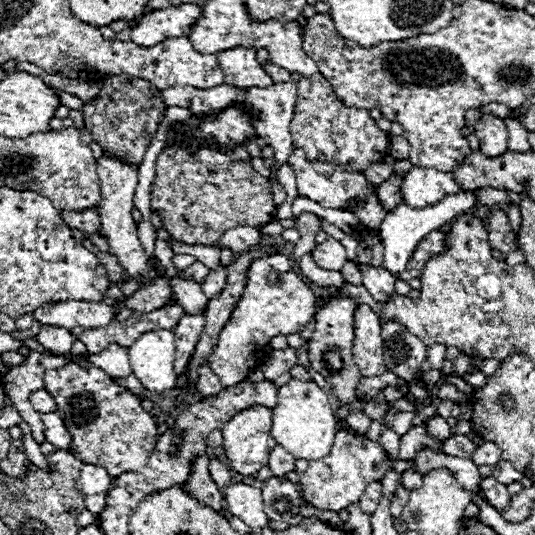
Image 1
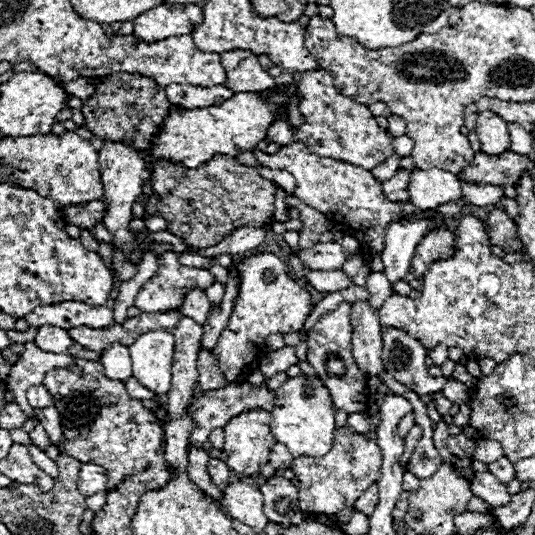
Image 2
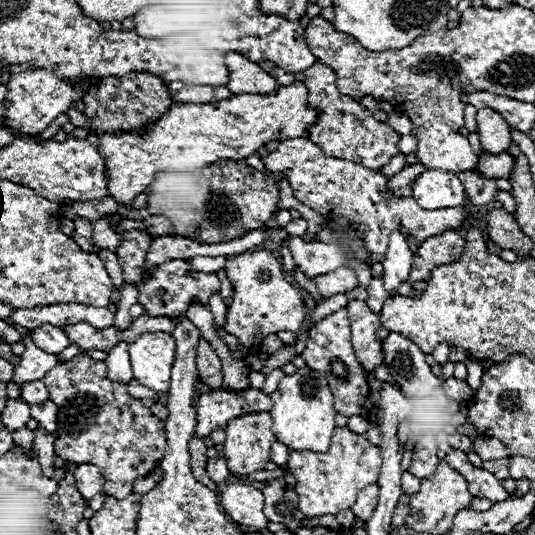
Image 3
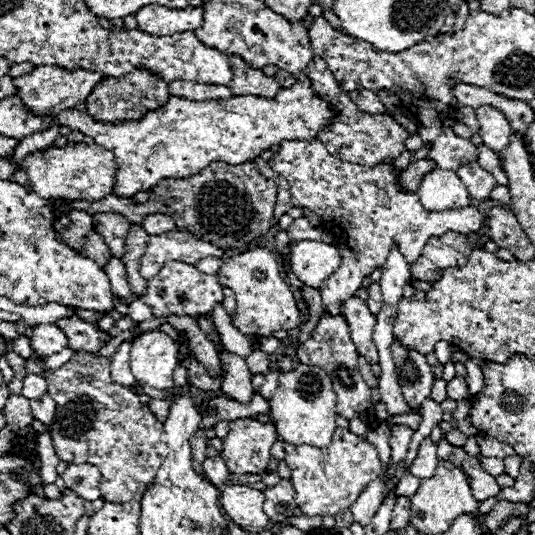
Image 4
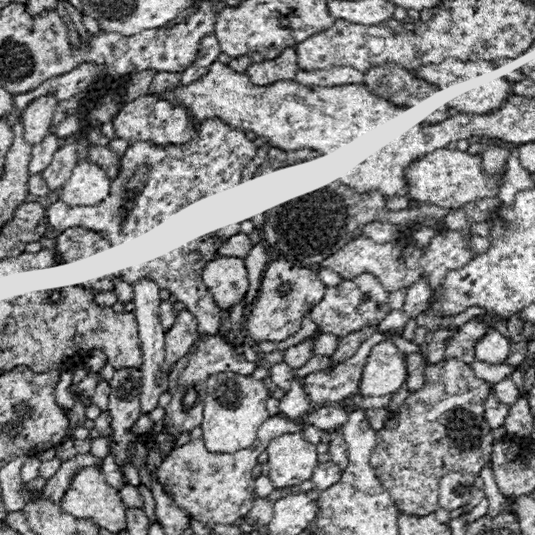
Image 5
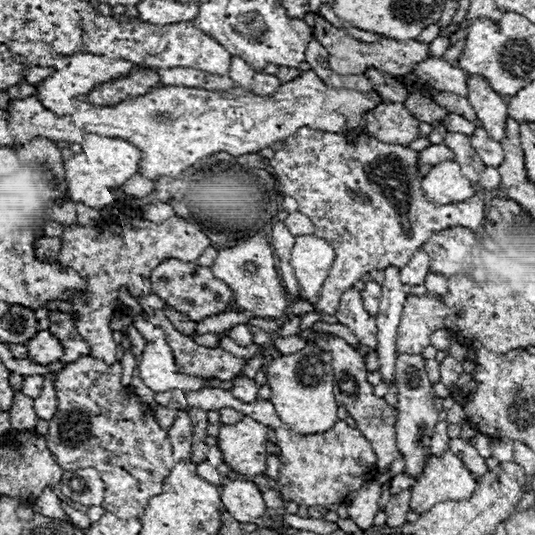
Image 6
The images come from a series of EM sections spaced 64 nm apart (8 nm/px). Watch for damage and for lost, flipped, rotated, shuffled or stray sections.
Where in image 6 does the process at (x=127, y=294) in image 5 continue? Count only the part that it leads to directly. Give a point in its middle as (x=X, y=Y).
(x=415, y=273)

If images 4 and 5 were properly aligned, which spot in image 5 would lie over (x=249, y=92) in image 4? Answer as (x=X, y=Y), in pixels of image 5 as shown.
(x=279, y=77)

